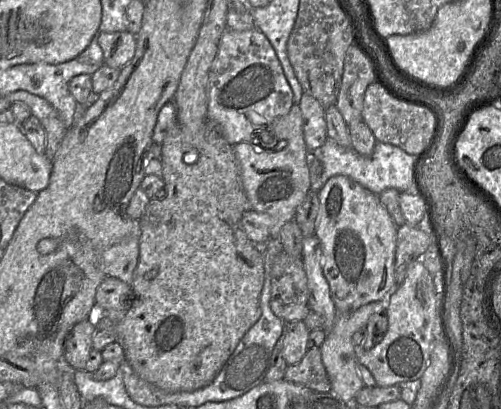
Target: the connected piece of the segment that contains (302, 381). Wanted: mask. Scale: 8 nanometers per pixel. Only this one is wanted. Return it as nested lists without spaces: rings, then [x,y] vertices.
[[[319,347],[309,348],[299,363],[287,366],[284,379],[305,386],[315,393],[331,391]]]

